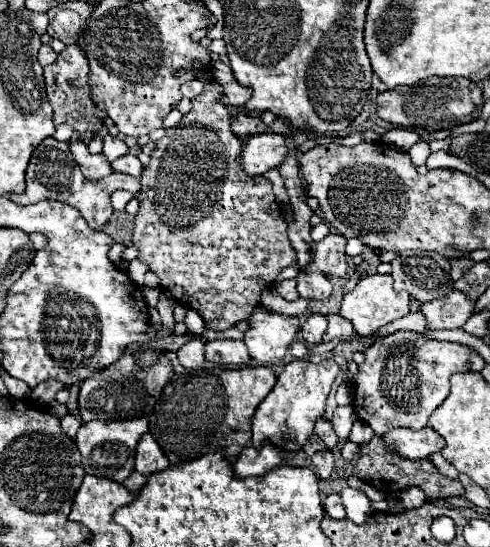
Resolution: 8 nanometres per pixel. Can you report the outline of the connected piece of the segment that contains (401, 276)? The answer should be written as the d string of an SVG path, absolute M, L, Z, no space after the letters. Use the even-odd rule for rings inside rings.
M402 252L392 262L392 278L396 290L406 290L420 302L442 298L454 288L454 280L450 276L450 262L436 252Z

